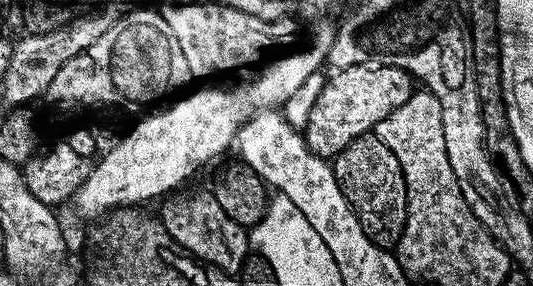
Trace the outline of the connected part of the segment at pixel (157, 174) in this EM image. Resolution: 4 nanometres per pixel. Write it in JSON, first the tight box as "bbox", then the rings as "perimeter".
{"bbox":[73,25,335,220],"perimeter":[[[332,25],[321,27],[317,34],[313,35],[307,48],[301,48],[291,54],[279,57],[277,60],[273,61],[269,66],[265,67],[253,80],[237,87],[237,88],[203,88],[191,93],[189,96],[182,95],[179,99],[176,99],[169,108],[165,109],[163,112],[158,111],[141,119],[138,119],[138,122],[132,129],[131,127],[121,136],[119,139],[116,139],[112,144],[114,144],[107,152],[107,154],[92,167],[90,174],[87,176],[85,182],[80,186],[78,191],[73,197],[73,205],[75,204],[78,212],[87,217],[93,218],[92,220],[98,219],[111,211],[114,211],[119,207],[128,207],[142,204],[147,200],[157,198],[163,194],[169,193],[171,190],[179,187],[183,182],[187,181],[201,166],[205,165],[209,160],[215,159],[217,156],[221,155],[231,144],[233,138],[238,137],[240,130],[243,125],[246,125],[249,120],[251,120],[258,112],[267,112],[269,108],[279,108],[282,107],[282,104],[289,100],[293,96],[294,91],[298,89],[309,78],[310,74],[313,74],[317,71],[320,71],[328,61],[330,57],[330,52],[332,44],[335,41],[335,31]]]}

